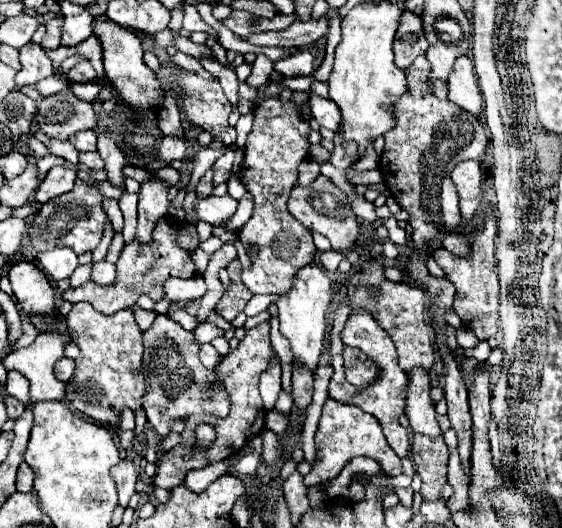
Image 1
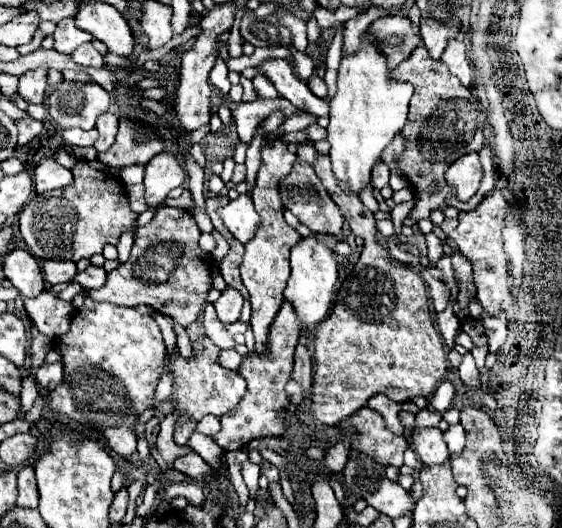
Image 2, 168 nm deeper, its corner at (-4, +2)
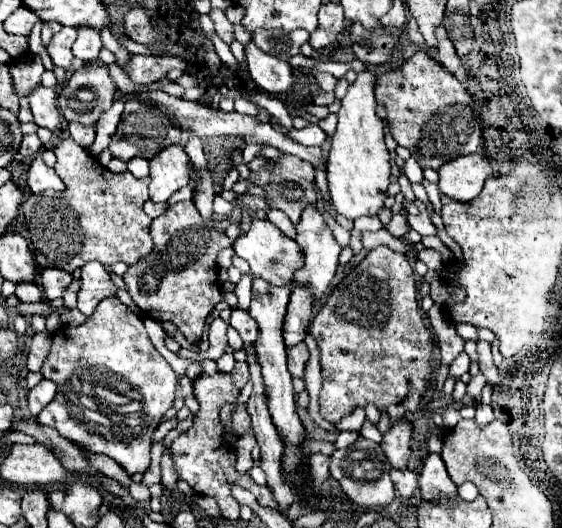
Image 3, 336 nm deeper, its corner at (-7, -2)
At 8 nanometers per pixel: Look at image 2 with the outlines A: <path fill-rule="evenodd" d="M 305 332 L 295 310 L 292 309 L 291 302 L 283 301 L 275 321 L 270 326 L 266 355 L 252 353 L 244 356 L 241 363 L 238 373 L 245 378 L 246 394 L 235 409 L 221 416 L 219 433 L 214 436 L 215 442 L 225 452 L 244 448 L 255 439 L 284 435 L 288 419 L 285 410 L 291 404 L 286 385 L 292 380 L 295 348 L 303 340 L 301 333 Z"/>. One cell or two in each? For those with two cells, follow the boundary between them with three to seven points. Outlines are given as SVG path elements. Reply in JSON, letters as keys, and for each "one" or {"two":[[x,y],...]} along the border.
{"A":"one"}

